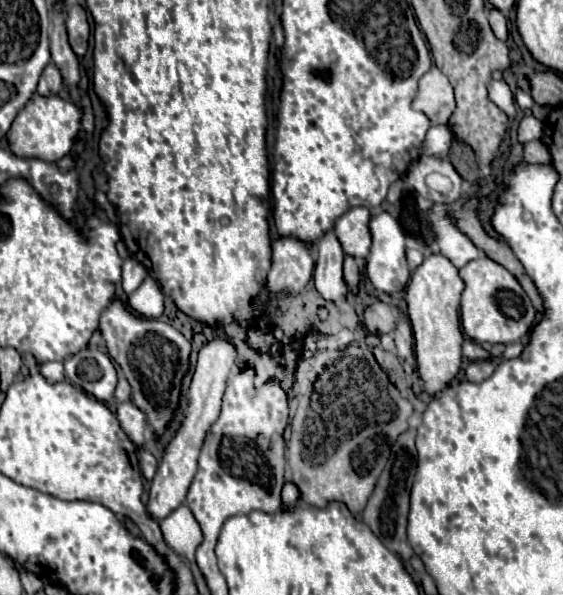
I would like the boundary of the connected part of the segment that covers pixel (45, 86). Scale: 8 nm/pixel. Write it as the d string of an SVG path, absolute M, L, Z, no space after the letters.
M50 61L40 77L40 83L38 83L38 93L40 95L58 95L64 87L64 81L62 81L62 73L60 69L54 65L54 61Z

